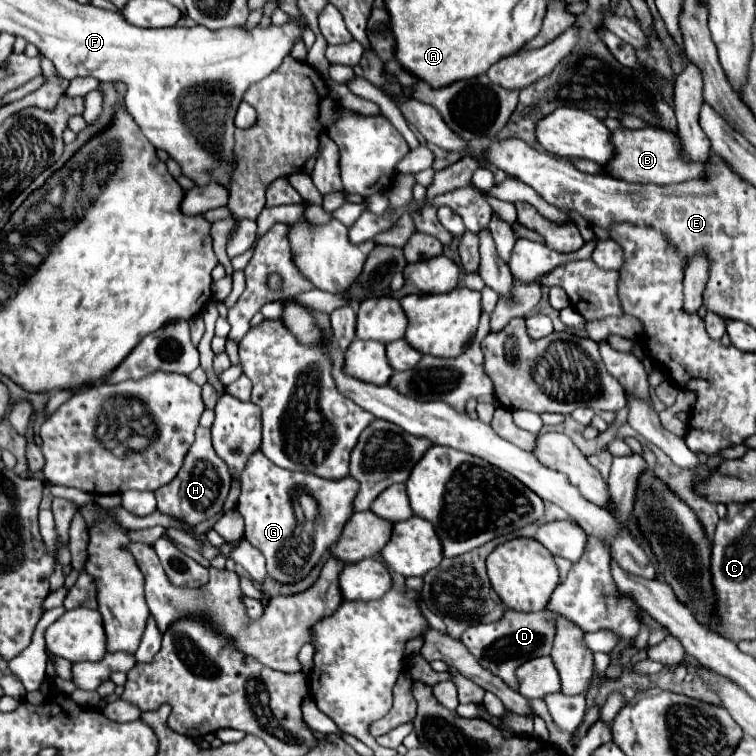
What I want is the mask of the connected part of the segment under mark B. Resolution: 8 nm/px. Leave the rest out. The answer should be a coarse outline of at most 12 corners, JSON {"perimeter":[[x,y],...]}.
{"perimeter":[[618,129],[608,177],[670,185],[704,175],[676,135]]}

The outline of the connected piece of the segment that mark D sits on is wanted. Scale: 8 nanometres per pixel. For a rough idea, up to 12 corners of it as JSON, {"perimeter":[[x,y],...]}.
{"perimeter":[[508,611],[460,641],[518,691],[516,667],[550,655],[550,611]]}

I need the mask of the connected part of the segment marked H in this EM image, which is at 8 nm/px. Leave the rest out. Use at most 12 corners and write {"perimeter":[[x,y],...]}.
{"perimeter":[[198,427],[180,473],[156,491],[158,511],[188,525],[214,517],[228,467]]}

